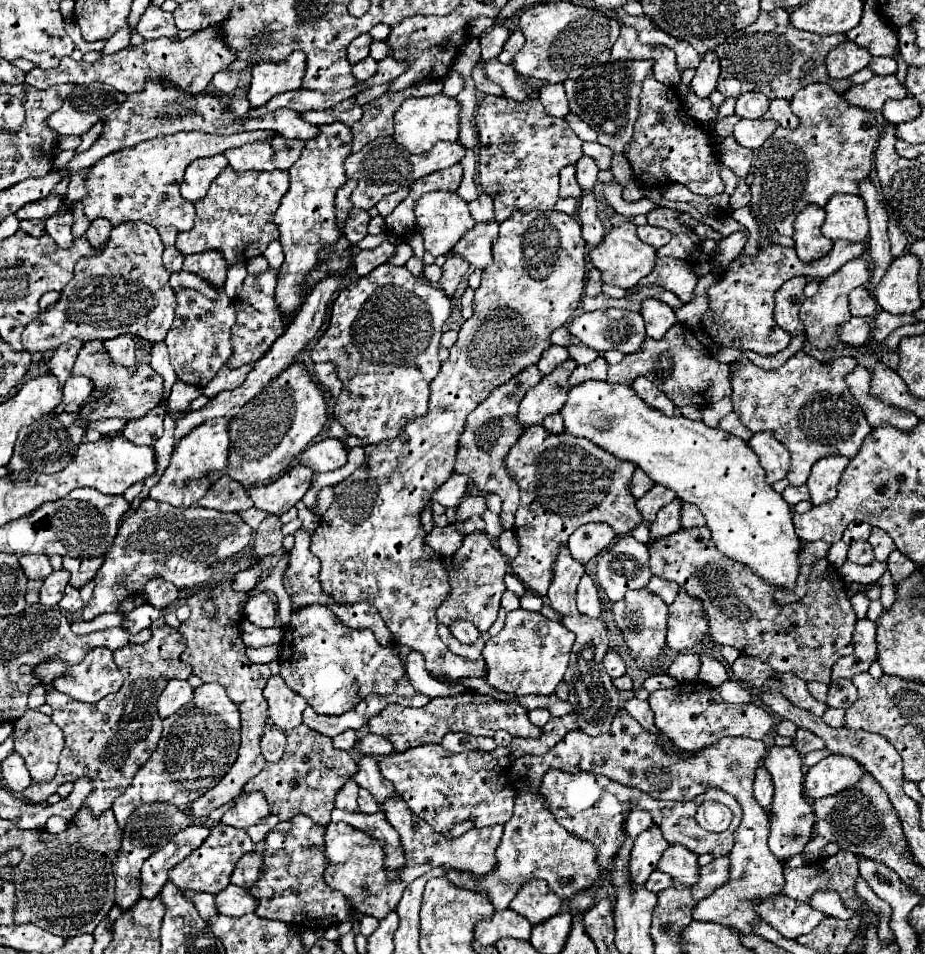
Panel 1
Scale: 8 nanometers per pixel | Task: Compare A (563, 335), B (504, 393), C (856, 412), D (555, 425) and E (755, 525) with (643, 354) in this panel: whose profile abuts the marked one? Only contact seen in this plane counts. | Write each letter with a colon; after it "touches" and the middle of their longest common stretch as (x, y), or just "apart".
A: apart
B: apart
C: touches (730, 380)
D: apart
E: touches (618, 383)

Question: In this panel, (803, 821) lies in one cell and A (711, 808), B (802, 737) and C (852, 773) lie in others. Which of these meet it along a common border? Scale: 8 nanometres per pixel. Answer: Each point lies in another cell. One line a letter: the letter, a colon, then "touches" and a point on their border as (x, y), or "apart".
A: apart
B: touches (798, 751)
C: touches (803, 790)

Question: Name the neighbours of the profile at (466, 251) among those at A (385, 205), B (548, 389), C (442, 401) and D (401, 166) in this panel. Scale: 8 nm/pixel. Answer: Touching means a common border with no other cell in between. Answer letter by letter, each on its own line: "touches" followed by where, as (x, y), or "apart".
A: apart
B: apart
C: touches (491, 248)
D: apart

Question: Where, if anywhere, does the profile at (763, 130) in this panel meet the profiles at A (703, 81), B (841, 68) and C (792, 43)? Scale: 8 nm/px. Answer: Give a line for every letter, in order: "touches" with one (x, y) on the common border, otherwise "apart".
A: apart
B: apart
C: apart

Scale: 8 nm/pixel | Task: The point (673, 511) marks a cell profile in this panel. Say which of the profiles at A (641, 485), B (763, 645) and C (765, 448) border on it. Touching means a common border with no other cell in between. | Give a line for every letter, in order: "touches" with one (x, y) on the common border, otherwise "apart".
A: apart
B: touches (666, 536)
C: apart

